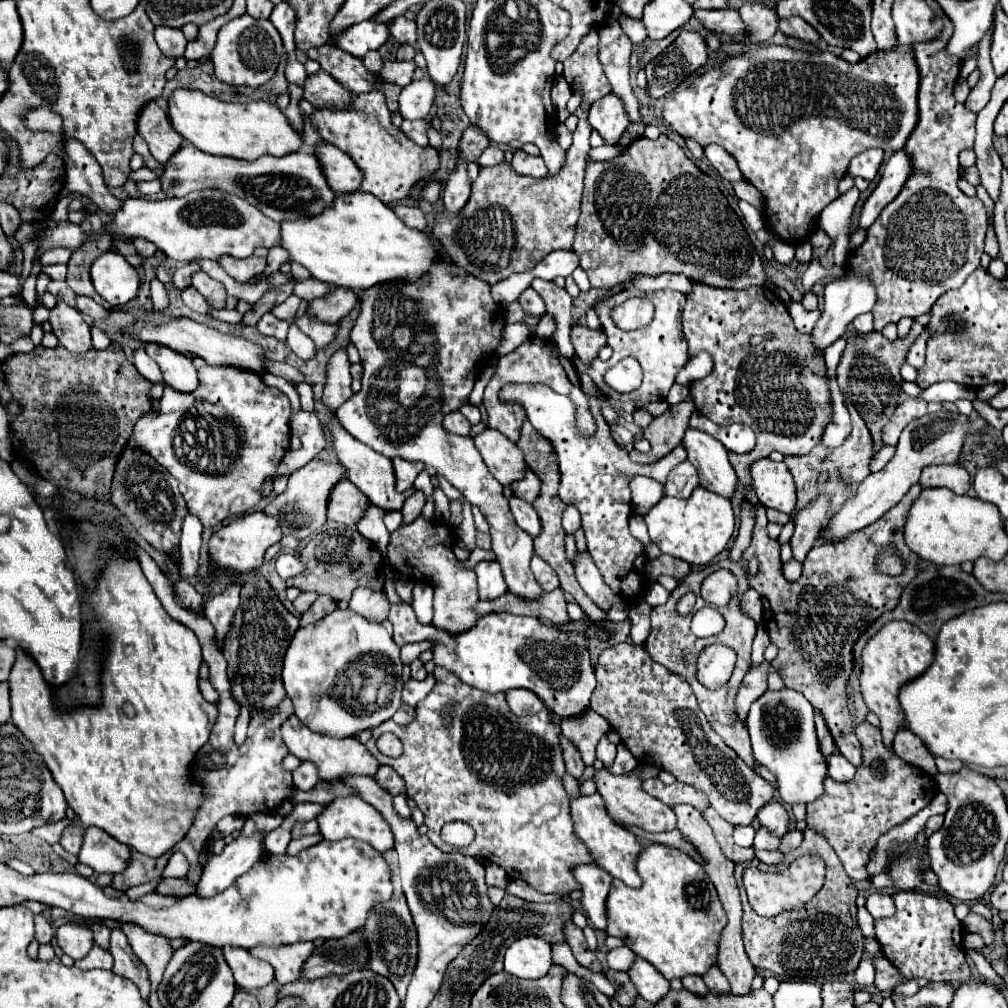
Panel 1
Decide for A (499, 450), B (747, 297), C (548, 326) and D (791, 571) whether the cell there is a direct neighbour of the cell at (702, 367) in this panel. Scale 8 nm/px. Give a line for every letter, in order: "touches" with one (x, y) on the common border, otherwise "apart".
A: apart
B: touches (712, 365)
C: apart
D: apart

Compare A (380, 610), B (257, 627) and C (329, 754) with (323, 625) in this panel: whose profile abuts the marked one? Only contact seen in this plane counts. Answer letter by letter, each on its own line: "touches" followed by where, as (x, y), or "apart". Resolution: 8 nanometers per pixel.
A: touches (363, 616)
B: touches (283, 662)
C: touches (320, 733)

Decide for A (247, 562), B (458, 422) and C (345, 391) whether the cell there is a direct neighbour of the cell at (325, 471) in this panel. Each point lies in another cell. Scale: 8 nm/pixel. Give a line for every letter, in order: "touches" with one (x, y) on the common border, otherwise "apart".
A: touches (277, 521)
B: apart
C: apart

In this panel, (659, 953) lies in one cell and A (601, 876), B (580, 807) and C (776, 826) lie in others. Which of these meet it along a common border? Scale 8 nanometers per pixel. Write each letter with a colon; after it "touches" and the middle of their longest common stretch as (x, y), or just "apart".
A: touches (606, 905)
B: touches (637, 873)
C: apart

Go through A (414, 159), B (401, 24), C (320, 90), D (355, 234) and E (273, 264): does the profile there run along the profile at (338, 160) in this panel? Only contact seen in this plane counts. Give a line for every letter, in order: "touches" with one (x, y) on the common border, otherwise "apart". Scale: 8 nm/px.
A: touches (351, 159)
B: apart
C: apart
D: touches (348, 193)
E: apart

